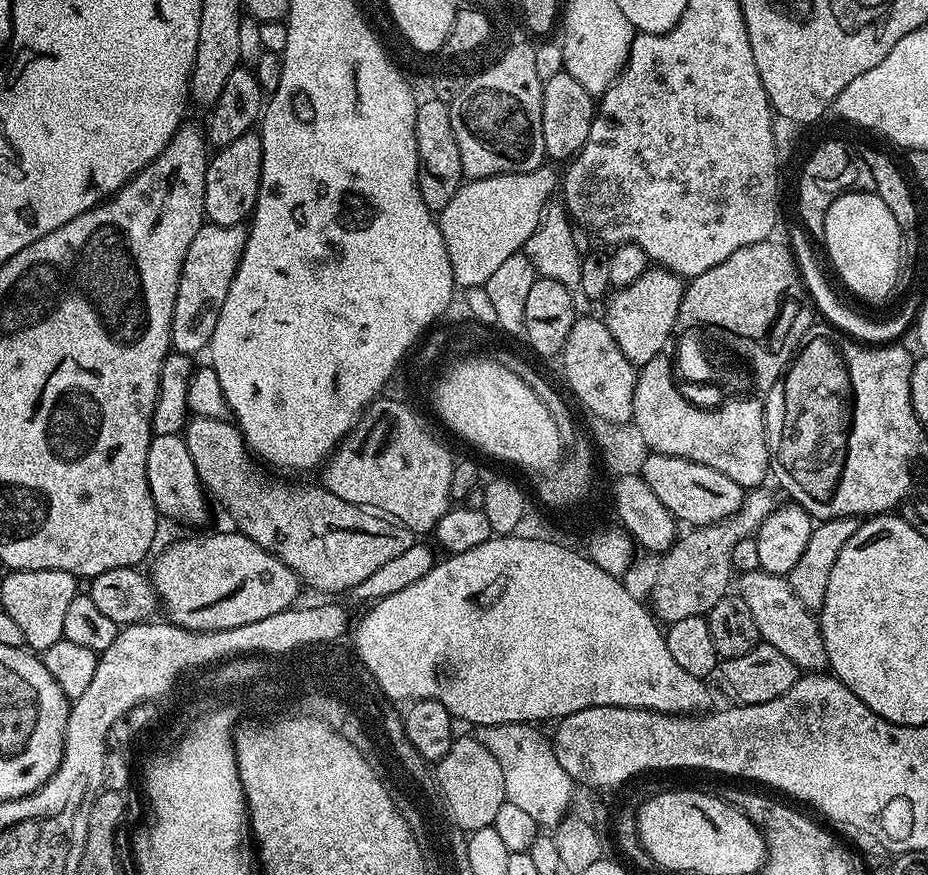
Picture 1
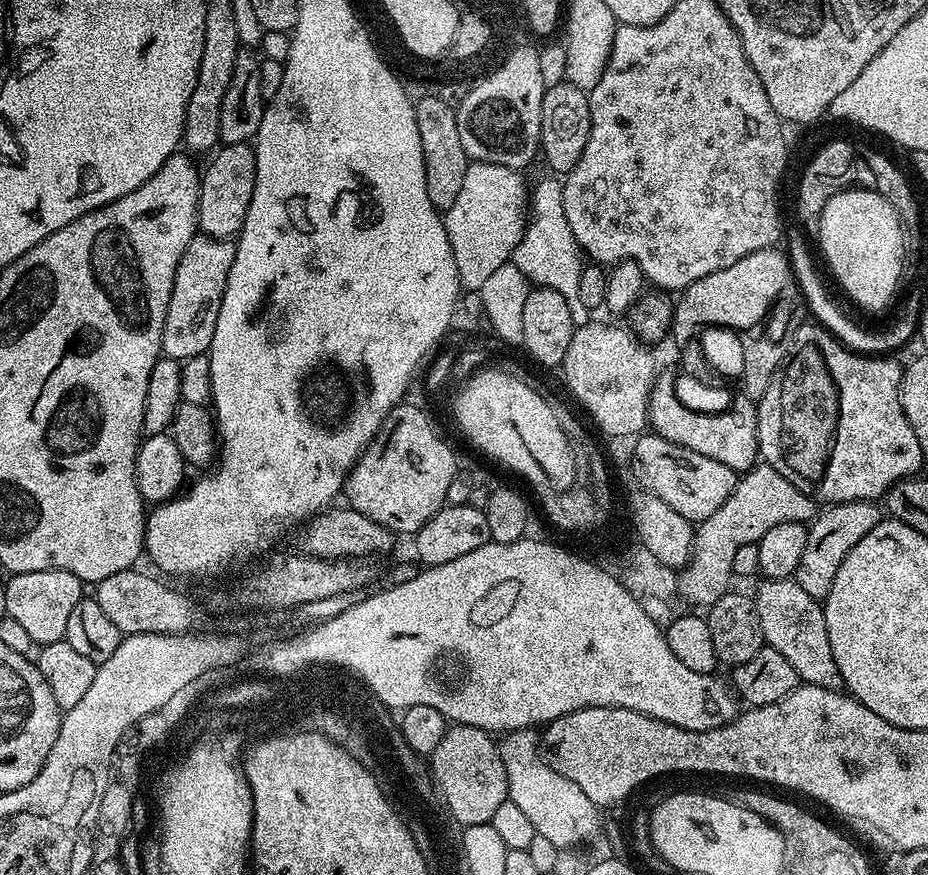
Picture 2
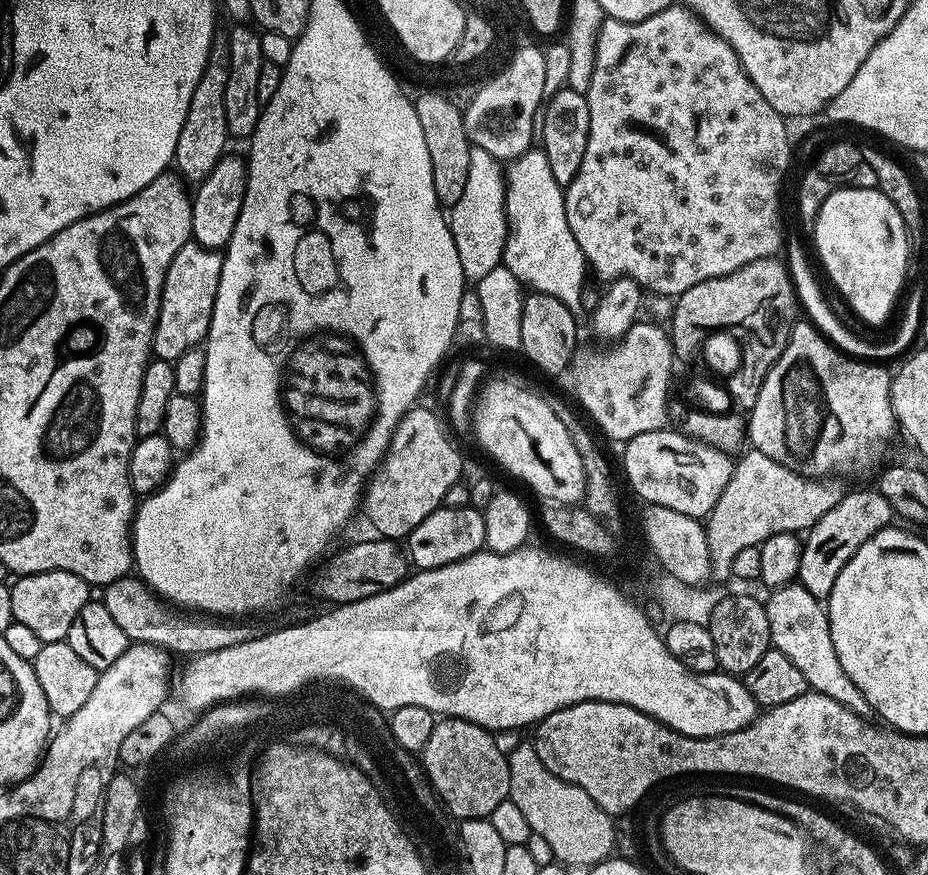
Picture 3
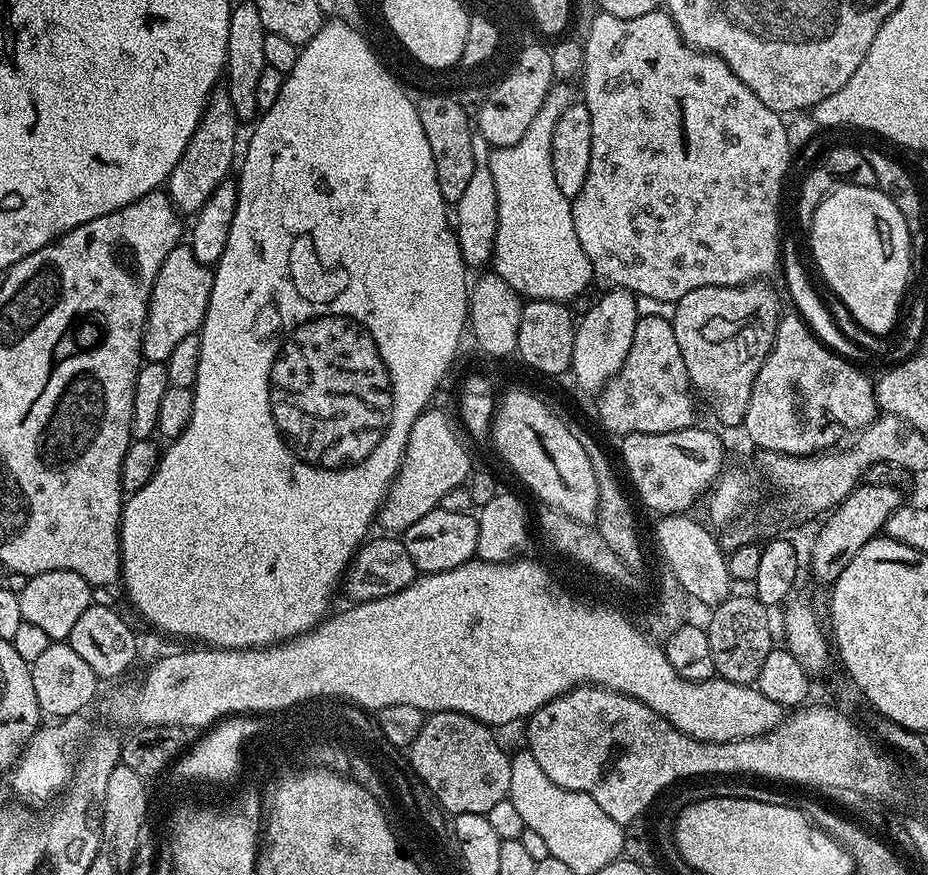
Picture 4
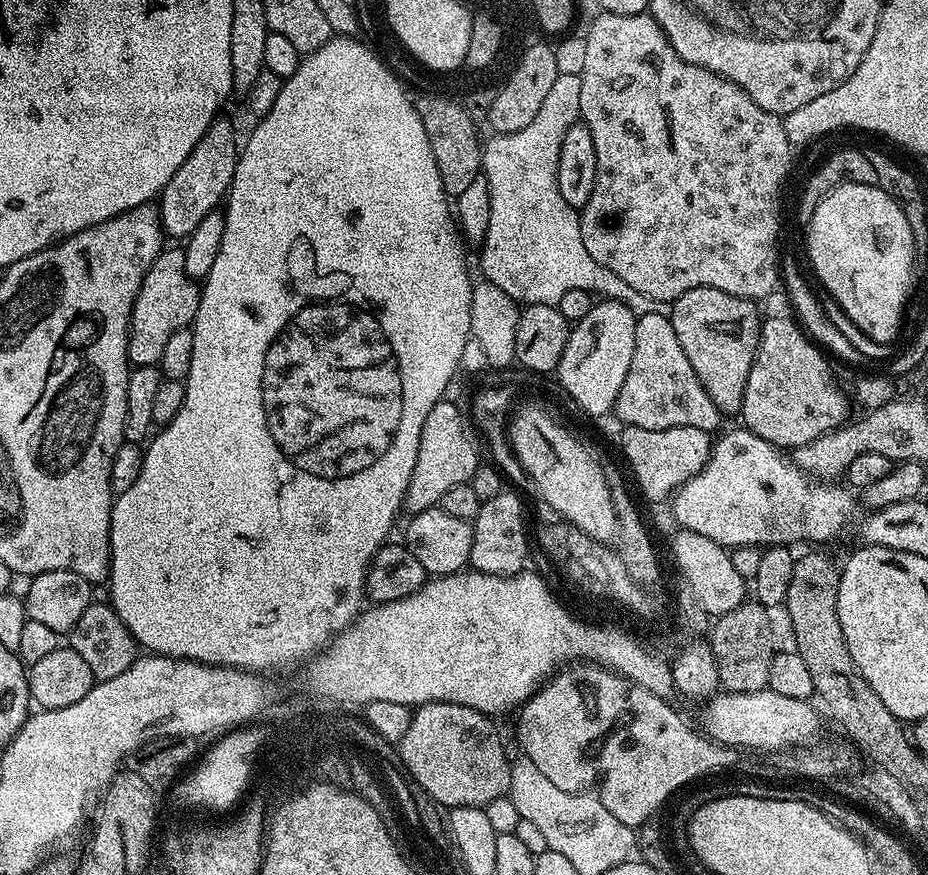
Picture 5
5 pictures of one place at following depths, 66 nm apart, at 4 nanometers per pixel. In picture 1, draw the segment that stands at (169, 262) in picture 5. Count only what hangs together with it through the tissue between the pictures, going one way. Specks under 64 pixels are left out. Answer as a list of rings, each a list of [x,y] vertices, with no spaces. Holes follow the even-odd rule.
[[[205,222],[194,234],[194,242],[190,242],[190,250],[186,250],[186,258],[182,262],[182,274],[178,282],[178,294],[174,302],[174,318],[172,319],[172,348],[177,352],[195,357],[209,347],[214,334],[214,326],[218,326],[218,314],[222,314],[222,302],[226,302],[226,294],[230,294],[230,282],[234,282],[234,274],[240,265],[244,247],[248,241],[248,230],[244,224],[234,226],[218,226]]]

